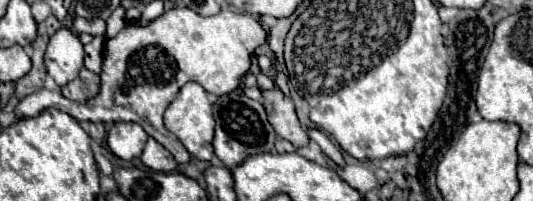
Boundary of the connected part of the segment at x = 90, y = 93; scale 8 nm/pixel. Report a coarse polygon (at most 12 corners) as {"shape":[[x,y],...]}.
{"shape":[[83,68],[61,88],[69,100],[85,102],[99,94],[99,74]]}

